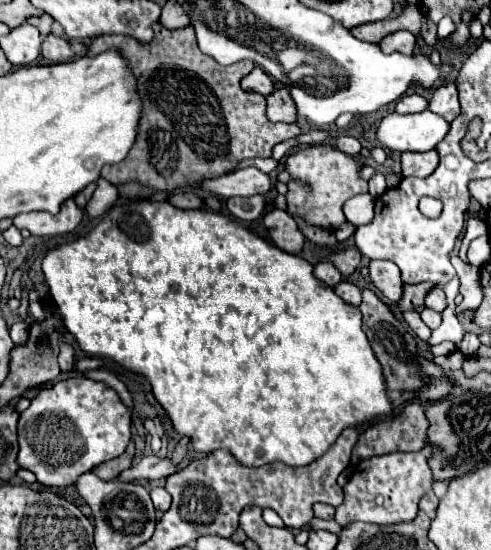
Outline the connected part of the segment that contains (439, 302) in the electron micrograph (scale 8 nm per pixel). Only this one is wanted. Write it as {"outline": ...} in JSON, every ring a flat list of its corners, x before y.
{"outline":[[434,287,434,289,430,289,430,293,426,295,424,305,430,307,430,309,434,309,434,311,438,311,438,313,444,311,444,307,446,307,446,297,444,297,442,287]]}

